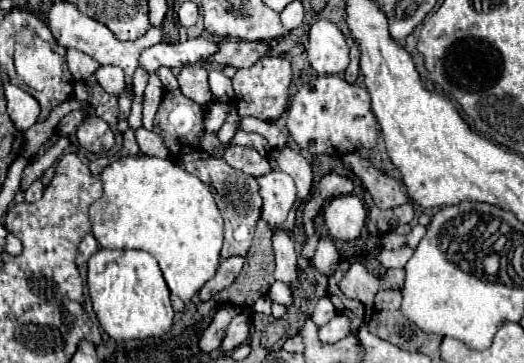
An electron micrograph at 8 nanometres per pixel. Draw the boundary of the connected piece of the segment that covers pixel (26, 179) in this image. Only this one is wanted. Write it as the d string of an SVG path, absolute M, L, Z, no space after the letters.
M60 137L38 161L32 161L32 163L24 169L24 175L22 175L22 189L26 189L32 181L40 179L42 173L62 155L62 151L64 151L68 145L70 145L70 141L68 141L66 137Z

